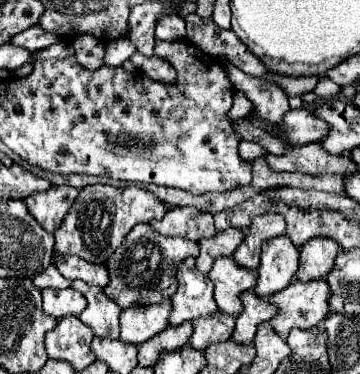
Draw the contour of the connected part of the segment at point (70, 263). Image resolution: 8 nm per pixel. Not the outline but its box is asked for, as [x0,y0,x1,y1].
[52,253,108,287]

